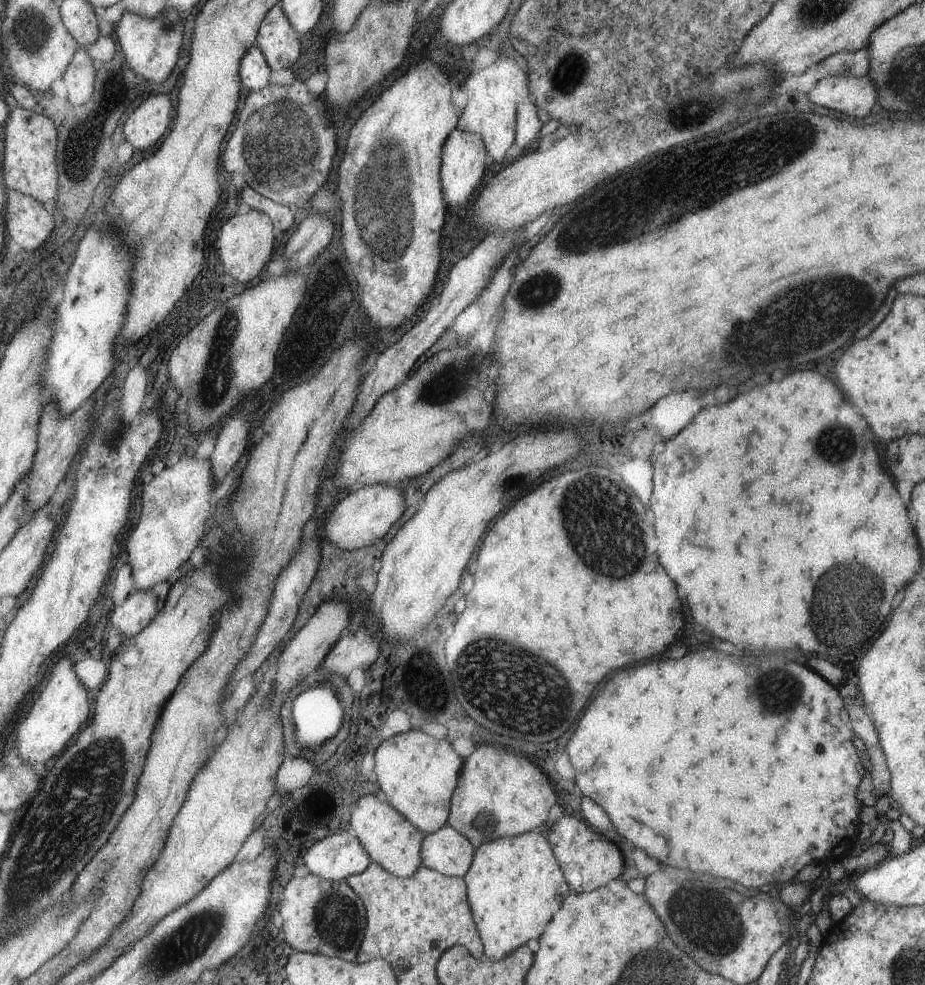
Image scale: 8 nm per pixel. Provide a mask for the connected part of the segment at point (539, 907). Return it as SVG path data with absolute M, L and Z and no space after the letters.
M535 830L474 848L472 863L462 877L483 952L492 961L505 958L531 938L539 938L561 900L571 892L549 842Z

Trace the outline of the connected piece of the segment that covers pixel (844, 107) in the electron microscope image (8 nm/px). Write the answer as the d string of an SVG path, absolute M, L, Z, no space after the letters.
M869 76L825 77L816 82L806 93L809 102L847 114L863 118L875 104L876 90Z

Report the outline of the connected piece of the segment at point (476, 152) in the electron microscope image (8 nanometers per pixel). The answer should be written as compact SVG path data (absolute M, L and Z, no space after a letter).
M453 129L445 139L440 160L440 183L446 202L451 206L465 206L485 182L489 170L484 166L486 150L482 138L471 131Z

